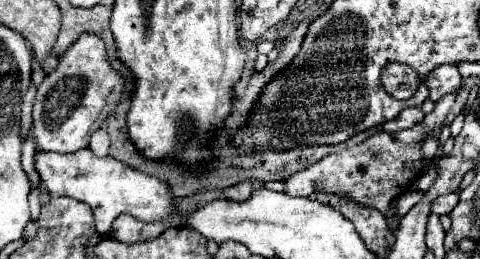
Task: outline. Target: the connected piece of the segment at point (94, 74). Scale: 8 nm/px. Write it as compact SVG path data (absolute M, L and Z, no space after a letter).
M81 34L79 40L63 54L55 72L45 76L37 88L33 104L33 124L37 148L57 154L69 154L89 146L91 134L101 128L109 114L115 112L125 94L125 78L107 58L105 42L95 34Z

